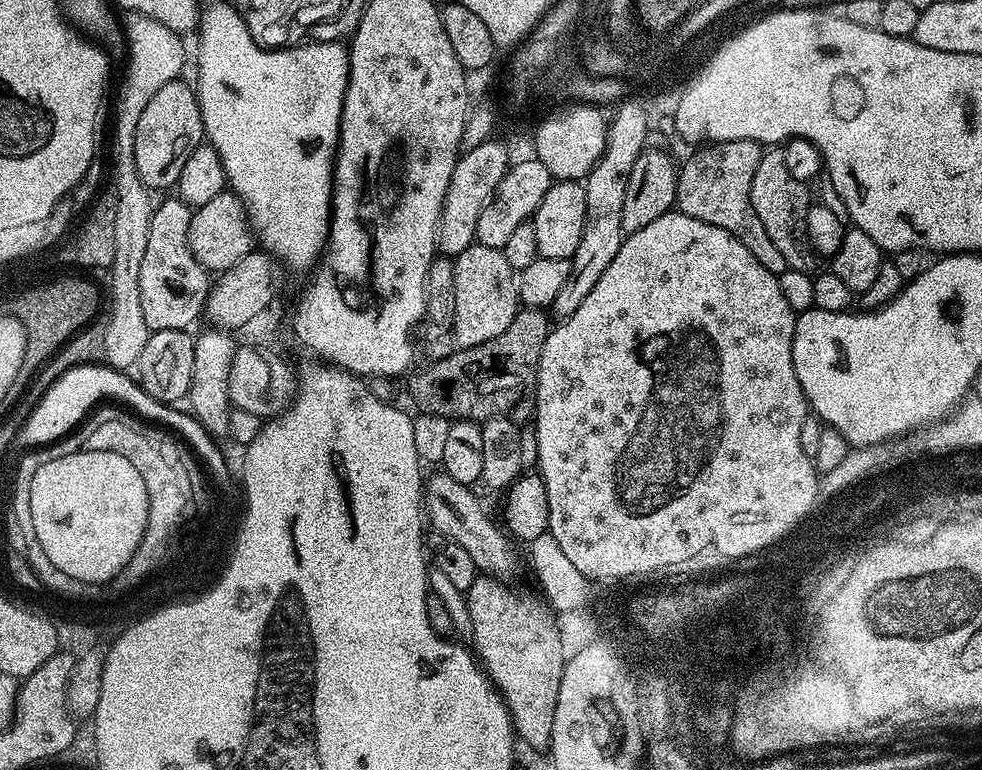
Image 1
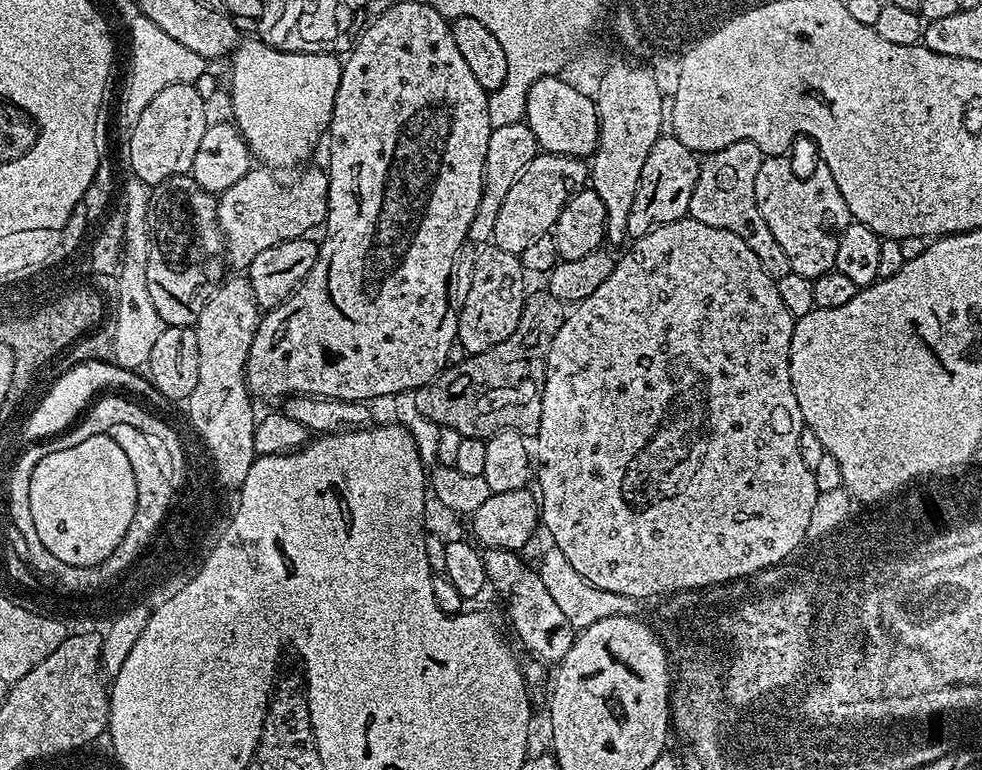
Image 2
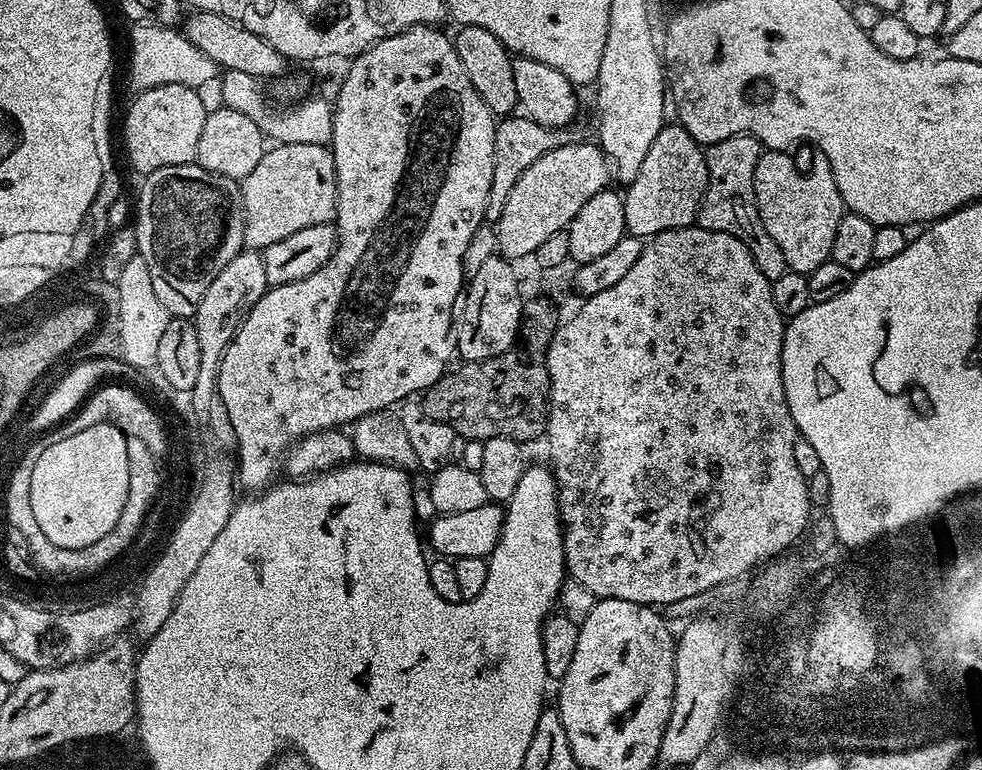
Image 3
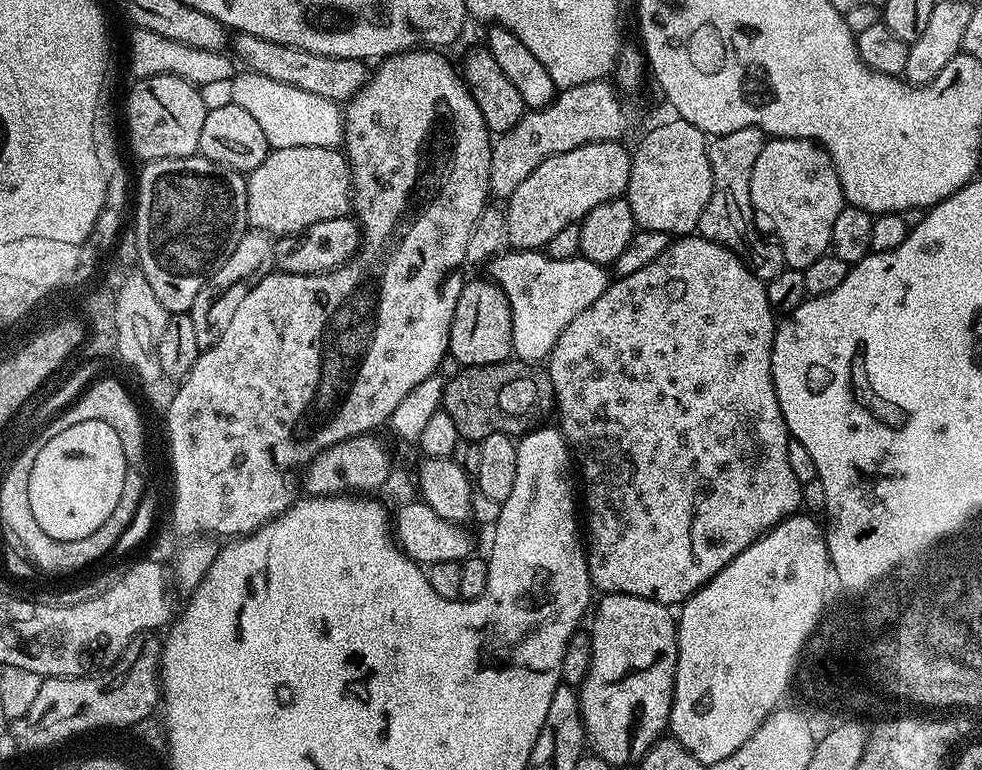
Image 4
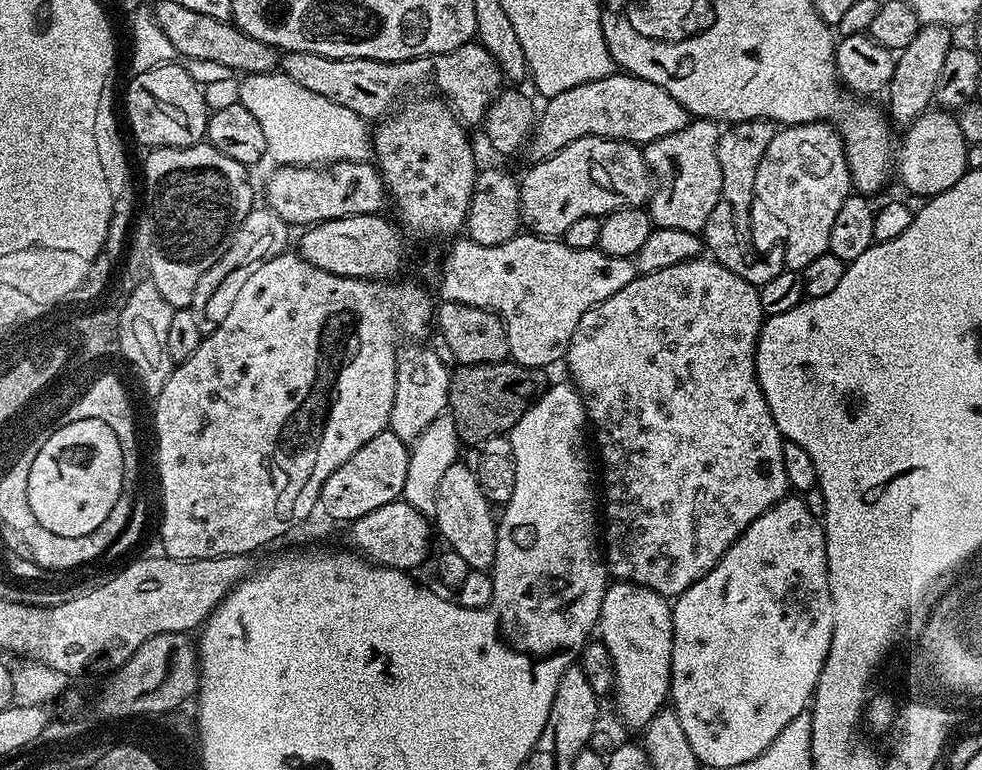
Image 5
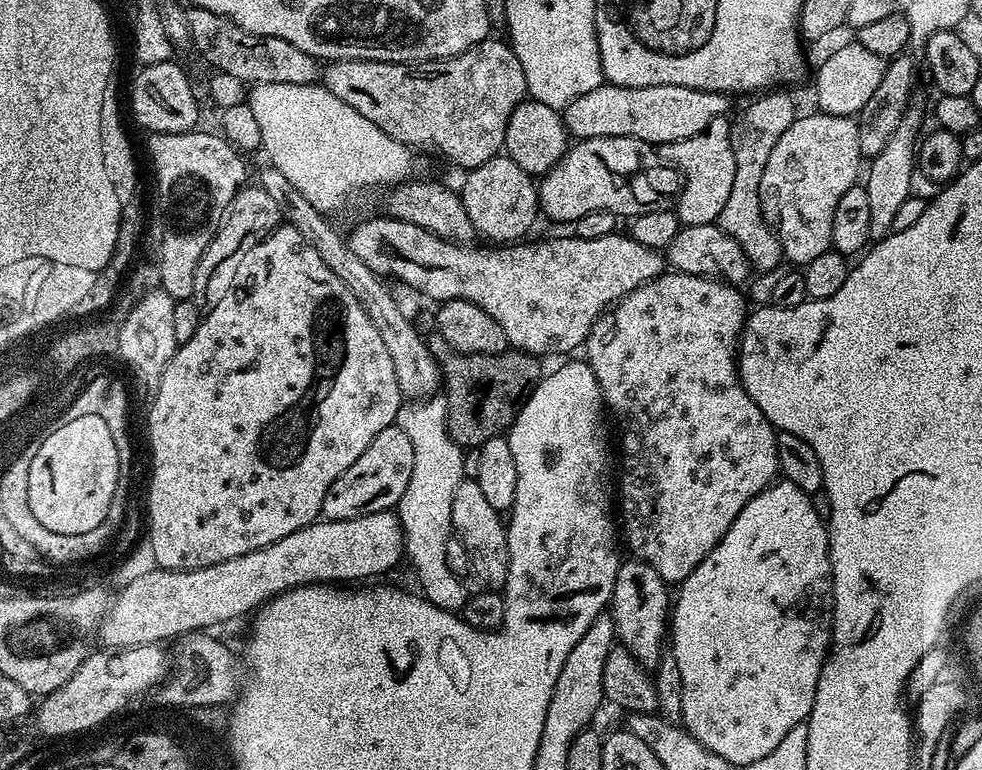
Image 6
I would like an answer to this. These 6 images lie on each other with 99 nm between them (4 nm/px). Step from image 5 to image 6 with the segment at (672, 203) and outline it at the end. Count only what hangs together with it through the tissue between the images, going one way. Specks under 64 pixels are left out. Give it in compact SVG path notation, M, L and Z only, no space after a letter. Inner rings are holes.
M719 116L702 130L702 134L694 134L694 138L675 140L669 144L659 145L661 160L682 173L682 187L680 195L674 205L674 211L680 217L681 225L702 226L715 224L722 214L722 206L726 206L726 198L730 198L730 189L734 187L734 150L730 146L730 130L732 125L728 116Z

